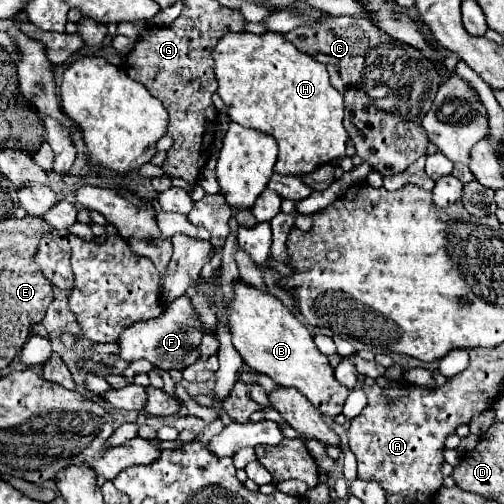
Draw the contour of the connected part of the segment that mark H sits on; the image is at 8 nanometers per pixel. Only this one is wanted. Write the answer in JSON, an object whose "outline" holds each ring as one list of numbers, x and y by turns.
{"outline":[[271,31,261,37,253,33,227,33,217,43,213,61,213,73,219,83,217,93,223,99,231,121,275,137,279,145,275,173,301,177,315,171,319,165,345,157,349,135,343,127,343,95,329,83,329,73,323,63,297,51,289,41,283,39,283,35]]}

